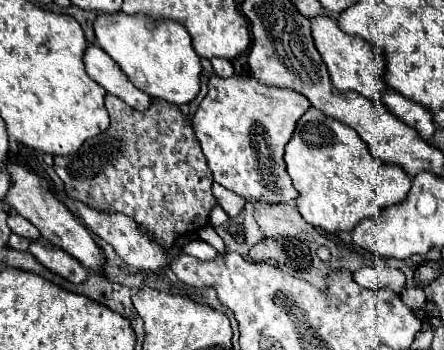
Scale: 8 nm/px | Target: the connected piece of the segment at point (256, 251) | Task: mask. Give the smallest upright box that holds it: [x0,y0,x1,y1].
[249,237,287,265]

